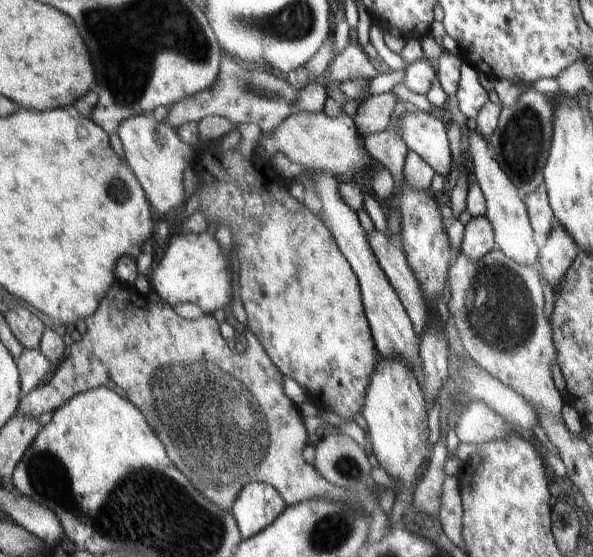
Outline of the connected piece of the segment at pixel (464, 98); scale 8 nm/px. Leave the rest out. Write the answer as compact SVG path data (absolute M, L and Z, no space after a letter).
M463 61L460 68L460 83L455 96L459 110L468 118L476 119L485 103L488 103L488 92L479 81L479 73Z

